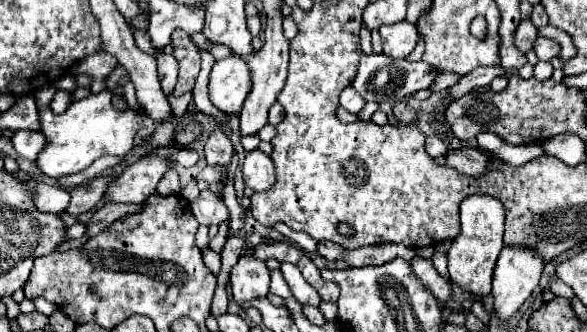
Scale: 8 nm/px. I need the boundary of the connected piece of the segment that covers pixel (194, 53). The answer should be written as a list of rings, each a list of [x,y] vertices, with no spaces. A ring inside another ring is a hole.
[[[176,30],[172,34],[172,48],[174,48],[172,54],[180,64],[180,76],[174,88],[174,96],[182,96],[184,92],[190,92],[196,82],[196,76],[200,72],[200,56],[192,38],[182,30]]]

